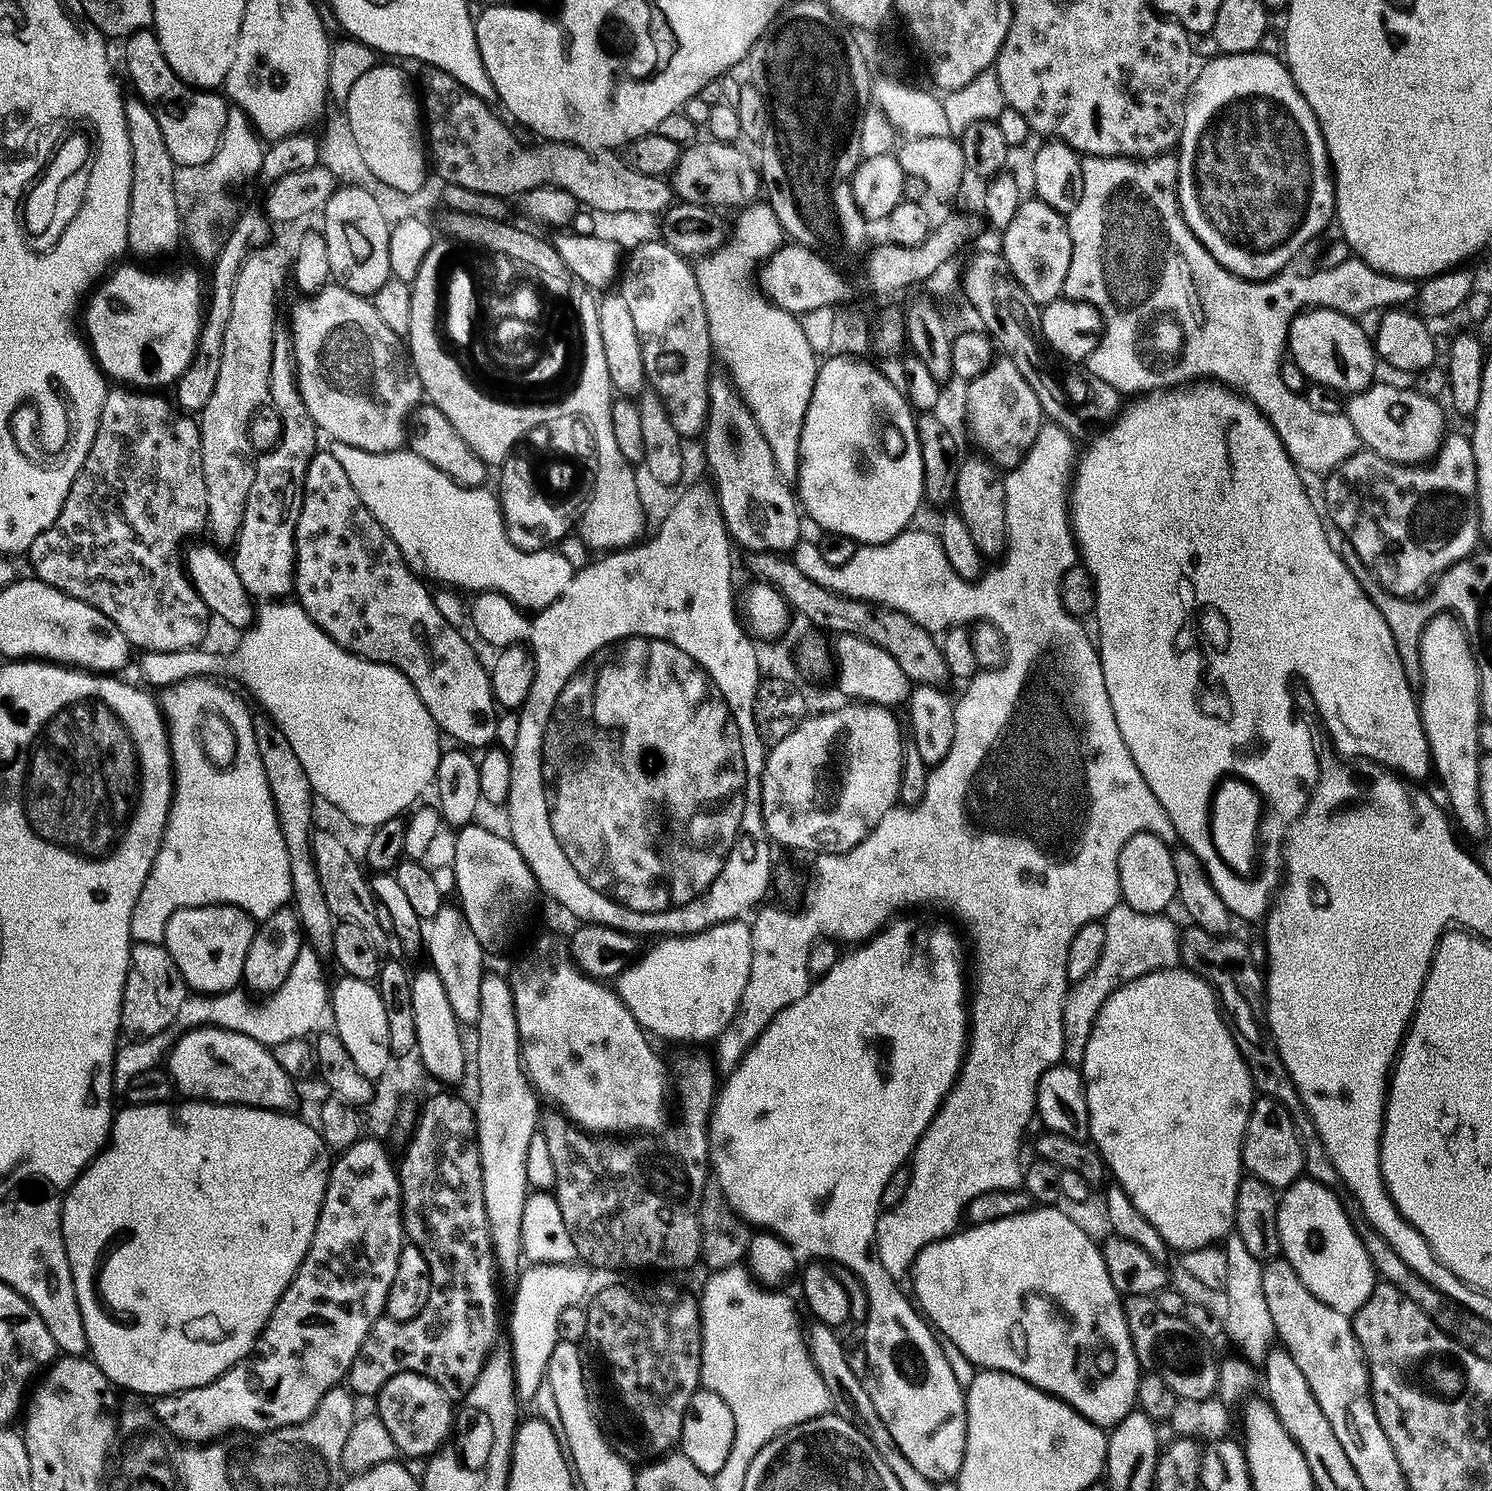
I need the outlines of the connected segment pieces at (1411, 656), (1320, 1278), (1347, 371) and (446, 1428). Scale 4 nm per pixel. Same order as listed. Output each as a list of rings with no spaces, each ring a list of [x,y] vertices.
[[[1344,542],[1341,545],[1339,545],[1338,551],[1342,562],[1346,562],[1346,566],[1350,566],[1350,574],[1354,574],[1354,578],[1358,578],[1358,586],[1362,586],[1362,590],[1366,590],[1370,602],[1374,602],[1374,606],[1378,606],[1382,618],[1386,618],[1386,626],[1390,626],[1390,634],[1394,634],[1394,646],[1398,646],[1398,658],[1402,658],[1406,678],[1413,686],[1423,685],[1422,634],[1434,617],[1445,615],[1446,606],[1457,604],[1462,596],[1470,594],[1472,558],[1462,560],[1453,568],[1449,568],[1435,581],[1434,587],[1423,598],[1405,598],[1394,595],[1390,590],[1386,590],[1386,586],[1382,586],[1382,582],[1366,566],[1366,562],[1362,562],[1362,558],[1358,558],[1358,550],[1354,550],[1352,544]]]
[[[1301,1178],[1279,1197],[1278,1234],[1283,1259],[1298,1270],[1298,1278],[1306,1282],[1306,1290],[1326,1302],[1343,1316],[1352,1318],[1370,1298],[1378,1277],[1370,1254],[1355,1233],[1345,1212],[1346,1204],[1336,1197],[1333,1189],[1318,1182]]]
[[[1328,308],[1309,309],[1297,316],[1291,324],[1288,352],[1309,383],[1324,385],[1341,396],[1353,396],[1372,387],[1377,379],[1378,357],[1371,335],[1359,324],[1357,319]]]
[[[398,1374],[386,1382],[379,1397],[378,1417],[397,1443],[401,1457],[427,1461],[449,1443],[454,1432],[454,1402],[430,1378]]]

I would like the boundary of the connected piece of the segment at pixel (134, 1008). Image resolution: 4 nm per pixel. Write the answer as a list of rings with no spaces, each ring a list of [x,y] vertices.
[[[133,943],[121,1018],[125,1033],[133,1032],[136,1038],[165,1035],[167,1028],[176,1024],[176,1013],[182,1010],[189,995],[188,983],[163,944]]]

